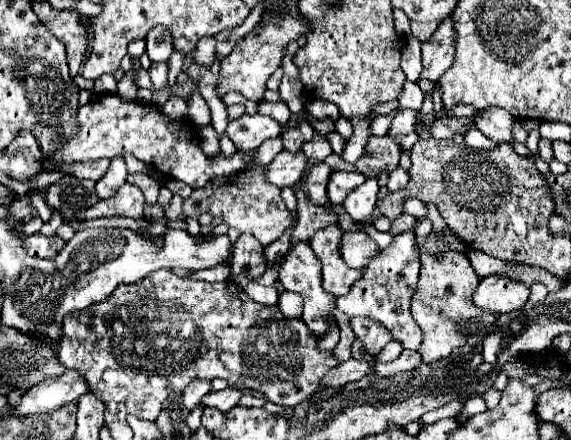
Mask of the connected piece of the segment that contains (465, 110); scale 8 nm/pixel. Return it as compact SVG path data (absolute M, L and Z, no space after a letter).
M452 106L452 110L444 108L444 112L448 116L456 116L456 118L462 118L462 116L476 116L478 110L474 106Z

